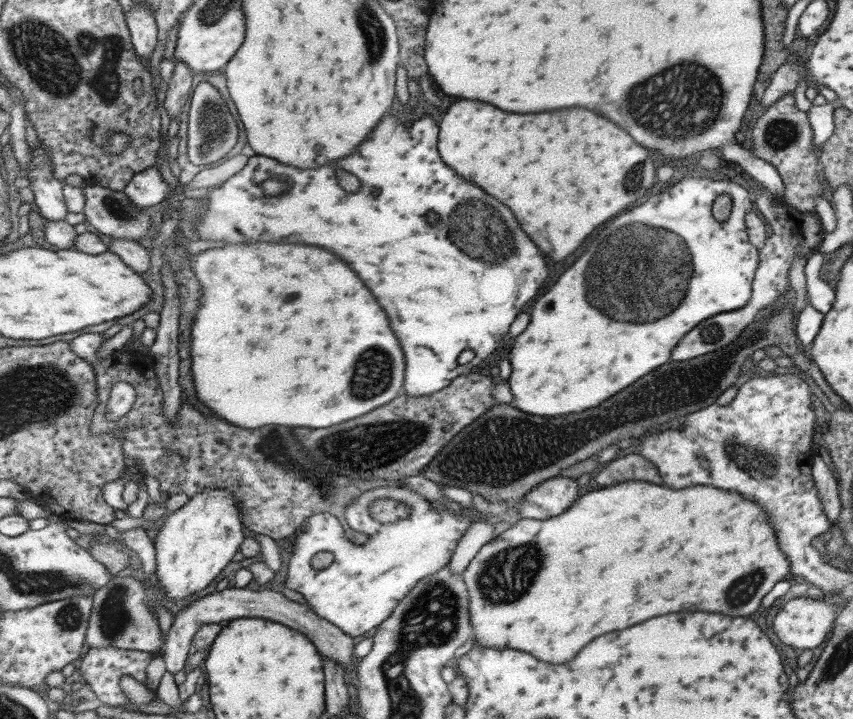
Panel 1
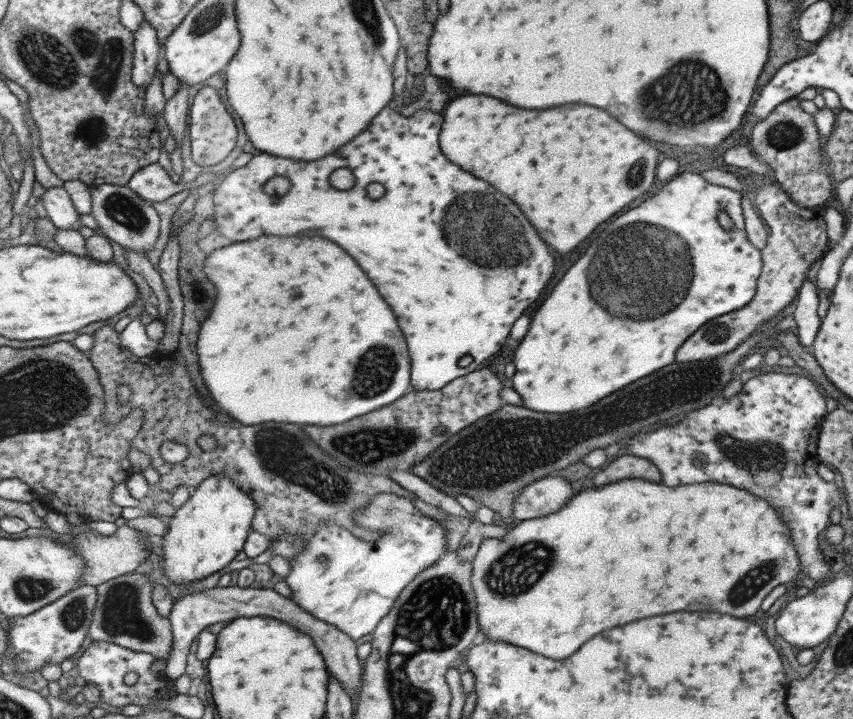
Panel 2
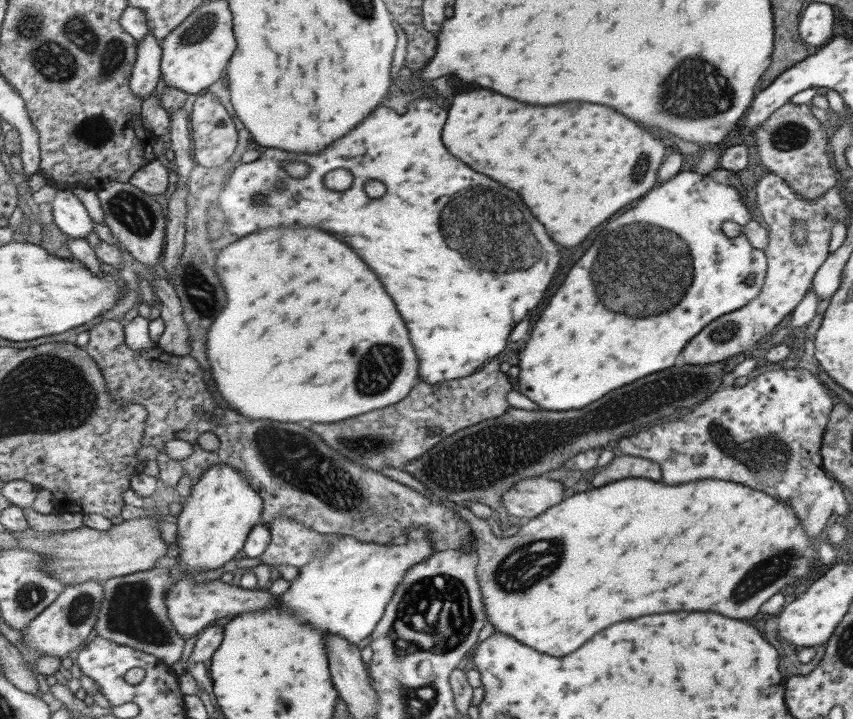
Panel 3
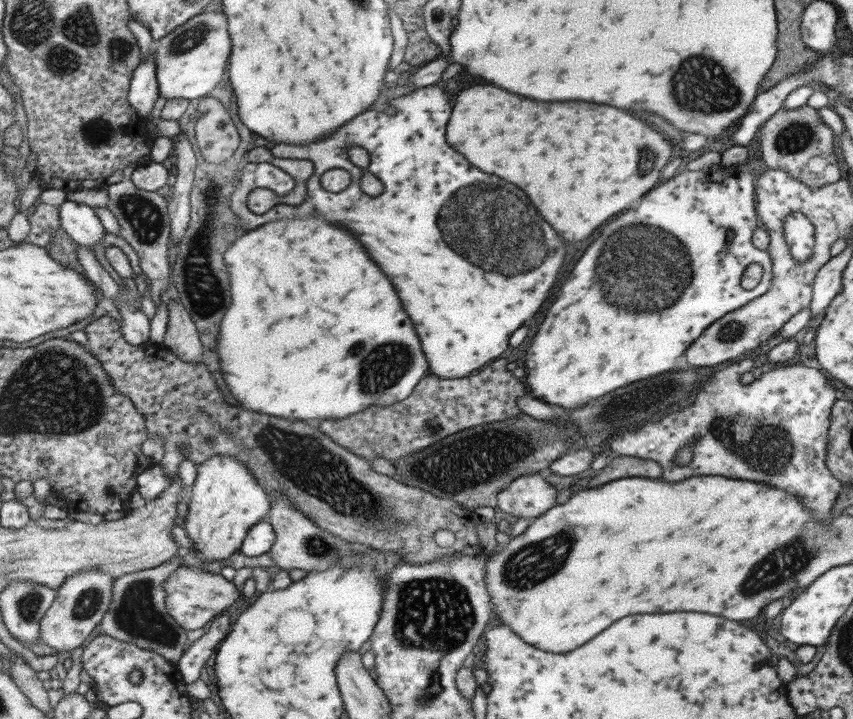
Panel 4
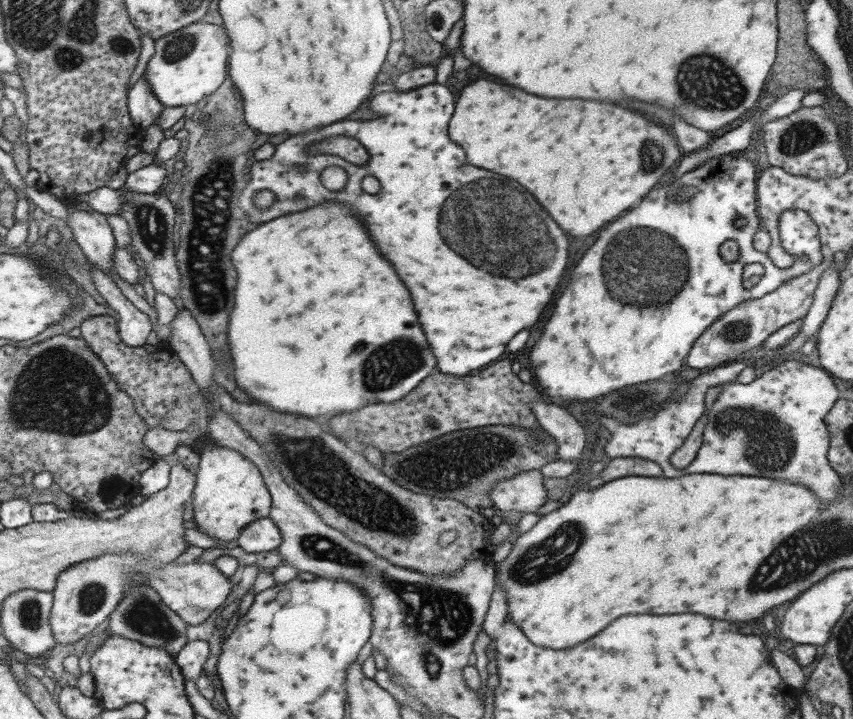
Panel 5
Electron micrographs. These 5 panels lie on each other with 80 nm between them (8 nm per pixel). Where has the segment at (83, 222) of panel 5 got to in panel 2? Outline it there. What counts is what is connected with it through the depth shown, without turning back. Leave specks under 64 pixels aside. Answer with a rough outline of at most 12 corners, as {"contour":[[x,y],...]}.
{"contour":[[64,187],[47,189],[43,202],[61,230],[79,230],[81,213]]}

